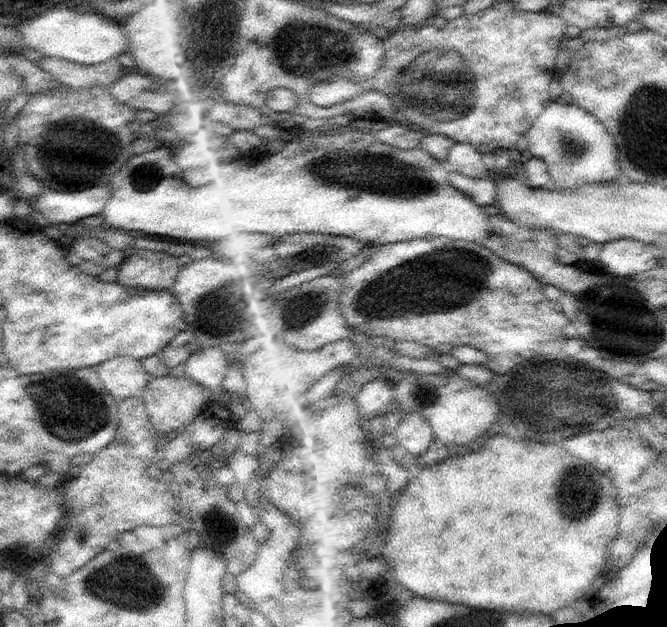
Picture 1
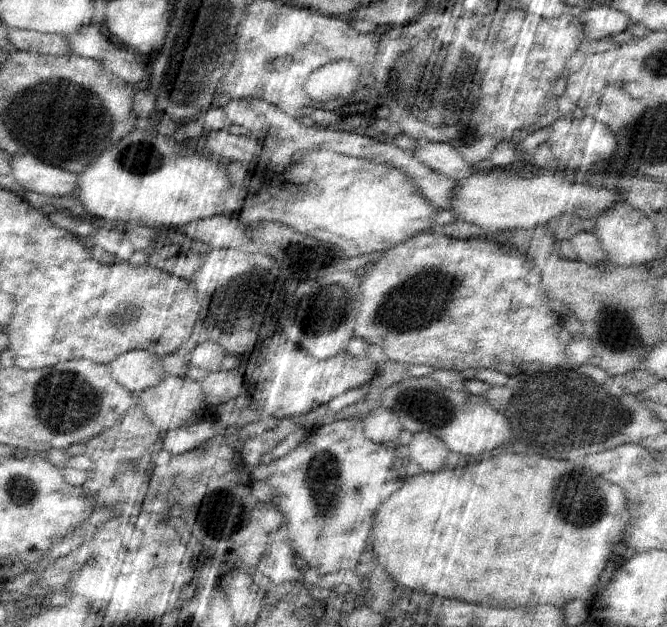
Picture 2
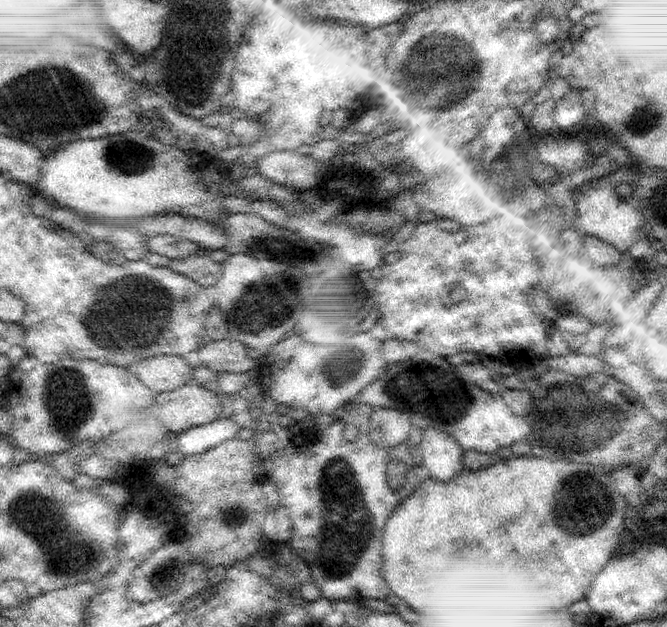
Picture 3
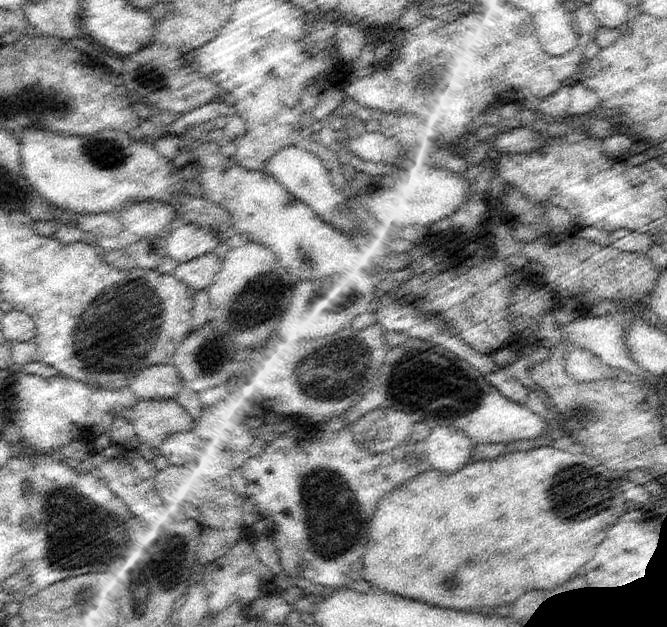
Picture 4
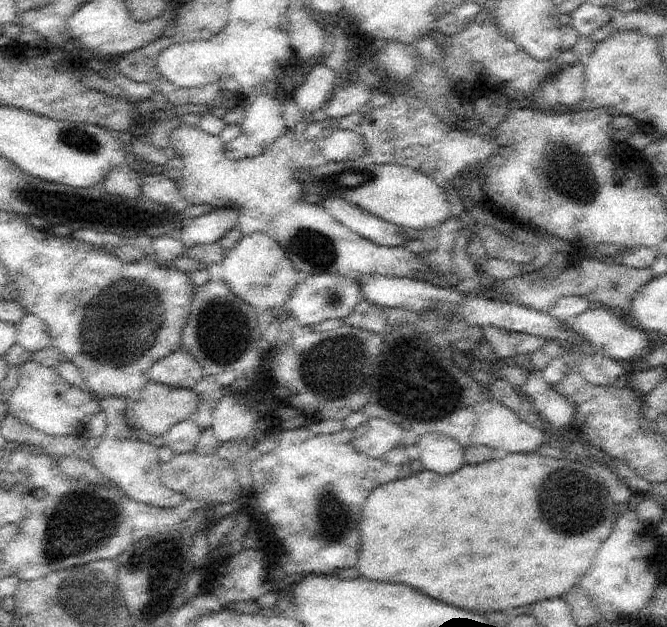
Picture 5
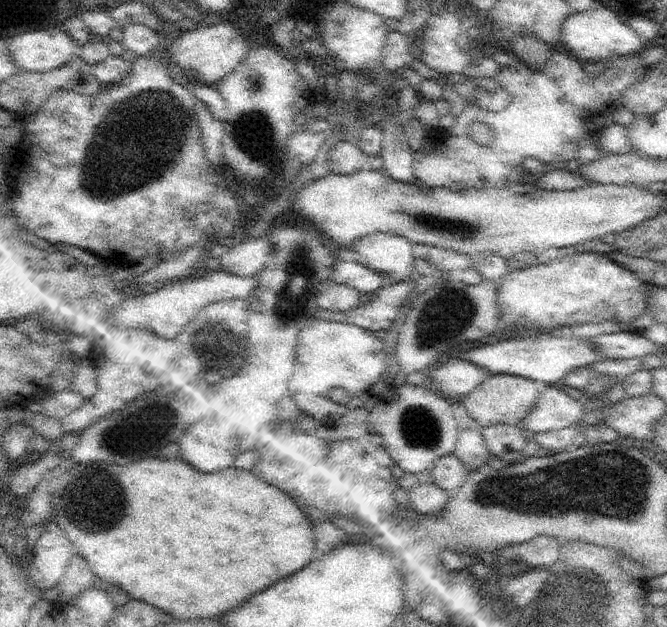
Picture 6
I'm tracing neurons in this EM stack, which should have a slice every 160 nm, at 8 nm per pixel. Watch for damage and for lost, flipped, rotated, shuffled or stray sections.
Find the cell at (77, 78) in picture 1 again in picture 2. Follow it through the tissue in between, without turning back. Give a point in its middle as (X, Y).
(51, 44)

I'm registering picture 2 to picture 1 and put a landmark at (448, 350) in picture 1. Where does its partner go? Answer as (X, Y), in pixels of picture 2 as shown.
(451, 372)

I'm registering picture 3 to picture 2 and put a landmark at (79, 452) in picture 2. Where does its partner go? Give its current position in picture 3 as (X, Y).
(83, 459)

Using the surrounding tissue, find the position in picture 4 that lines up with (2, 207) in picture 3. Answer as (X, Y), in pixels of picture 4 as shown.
(8, 218)

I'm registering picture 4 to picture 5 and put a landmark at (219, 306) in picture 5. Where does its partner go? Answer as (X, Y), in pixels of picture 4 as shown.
(212, 321)

